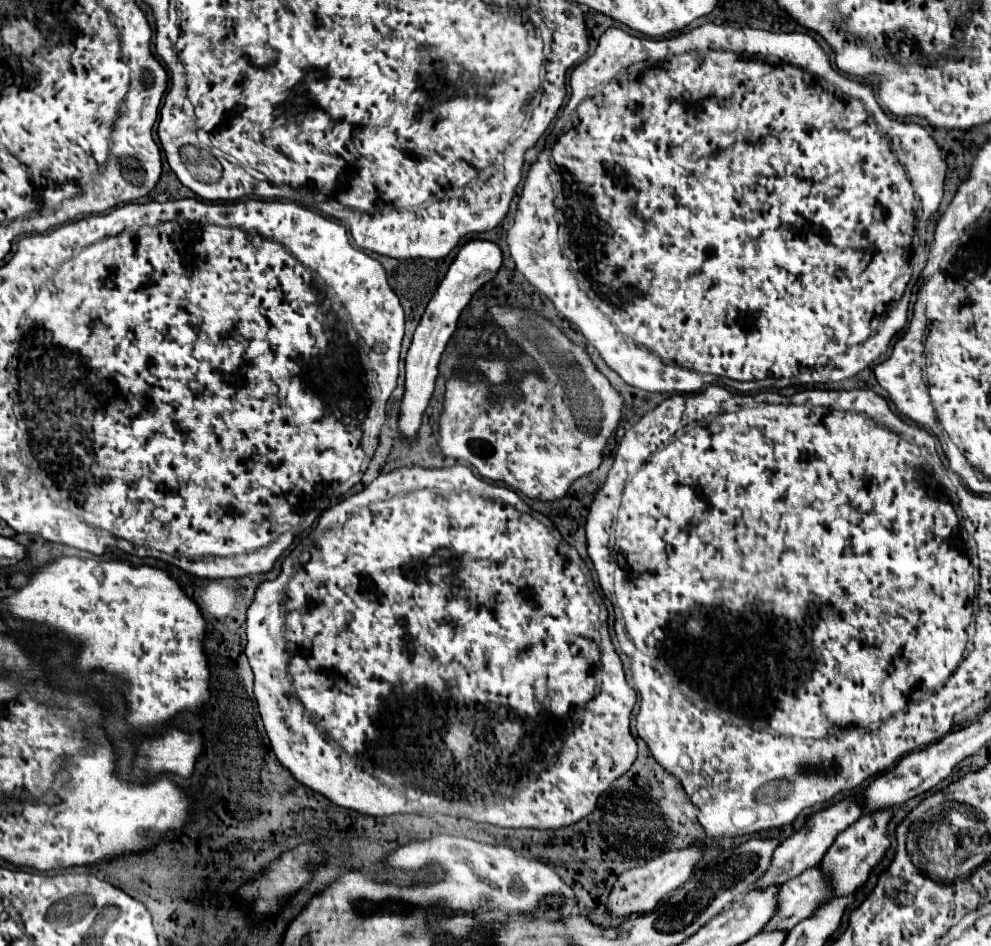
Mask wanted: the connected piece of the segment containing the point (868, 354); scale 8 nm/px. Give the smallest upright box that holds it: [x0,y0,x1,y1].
[508,23,946,394]

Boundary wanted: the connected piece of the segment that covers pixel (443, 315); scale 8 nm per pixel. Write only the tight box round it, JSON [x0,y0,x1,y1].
[400,238,504,438]

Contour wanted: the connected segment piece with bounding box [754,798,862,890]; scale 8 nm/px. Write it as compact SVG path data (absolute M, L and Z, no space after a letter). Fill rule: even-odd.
M846 798L814 816L808 818L808 822L804 824L804 828L800 828L798 832L794 832L790 838L786 838L784 842L780 842L780 846L774 850L772 860L770 860L770 868L758 878L758 882L754 884L754 890L766 890L770 886L780 886L790 878L800 876L804 870L810 870L812 866L820 864L820 858L824 856L824 852L828 850L828 846L832 846L836 834L844 828L848 828L850 824L854 824L858 818L862 816L860 806L852 806L852 798Z

